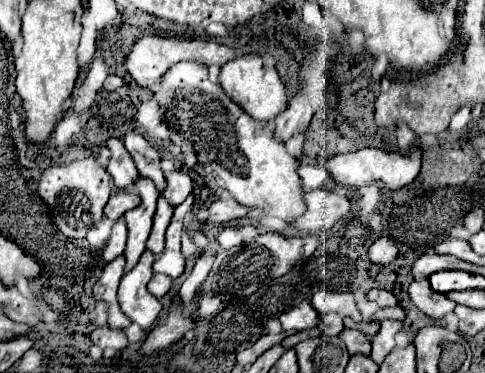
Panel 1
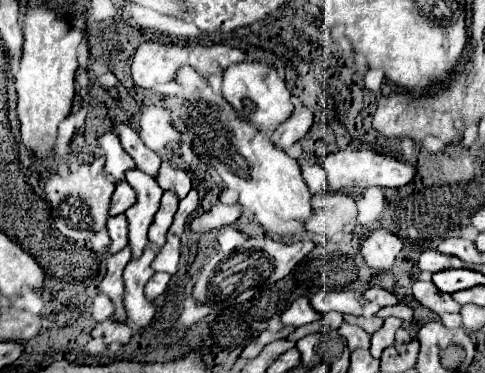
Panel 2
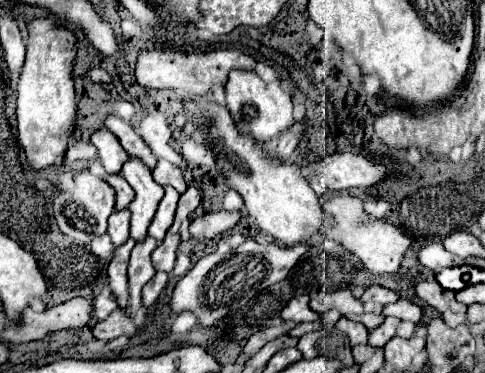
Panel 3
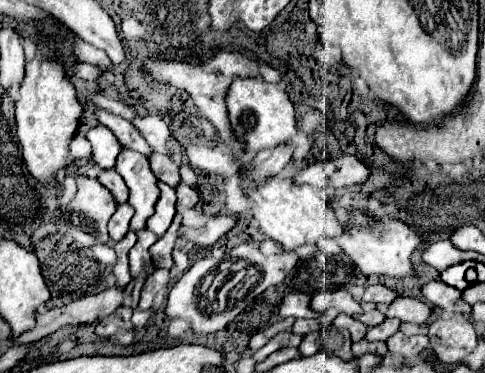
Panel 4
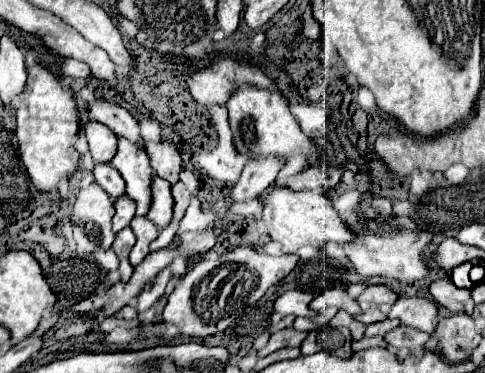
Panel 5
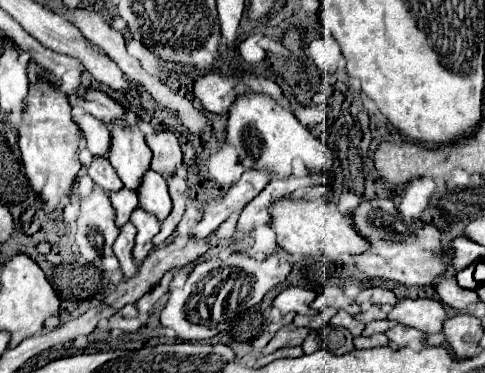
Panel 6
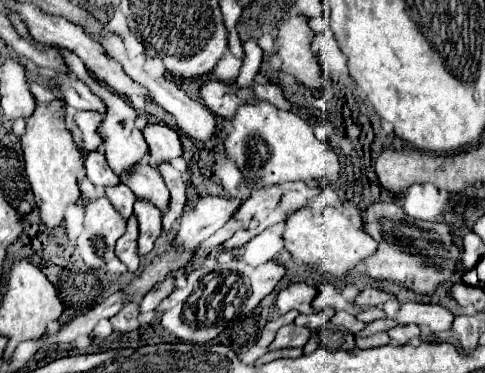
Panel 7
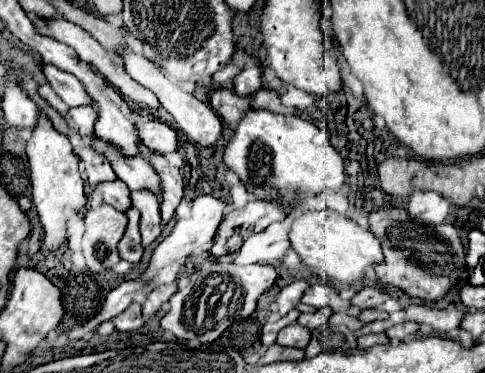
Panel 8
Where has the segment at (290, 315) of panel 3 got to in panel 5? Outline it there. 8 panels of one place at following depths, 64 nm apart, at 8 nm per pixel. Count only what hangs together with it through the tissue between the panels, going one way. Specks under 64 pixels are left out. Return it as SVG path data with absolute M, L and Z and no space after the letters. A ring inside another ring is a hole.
M288 290L274 302L274 310L278 314L282 314L282 316L288 316L288 314L294 314L294 316L316 316L316 312L310 310L312 298L314 296L310 292Z

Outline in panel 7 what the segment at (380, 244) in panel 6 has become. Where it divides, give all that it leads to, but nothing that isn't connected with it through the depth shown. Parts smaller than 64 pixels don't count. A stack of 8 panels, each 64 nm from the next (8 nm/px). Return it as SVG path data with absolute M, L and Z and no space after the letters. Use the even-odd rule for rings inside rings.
M374 202L374 204L366 206L362 210L362 222L364 222L364 232L370 234L378 242L376 252L362 260L368 276L378 278L378 280L400 282L418 294L432 294L444 280L450 280L454 276L456 266L460 262L460 250L452 244L452 236L450 236L450 230L446 224L432 222L432 224L428 224L428 230L422 226L416 226L412 220L408 220L404 210L394 202Z

